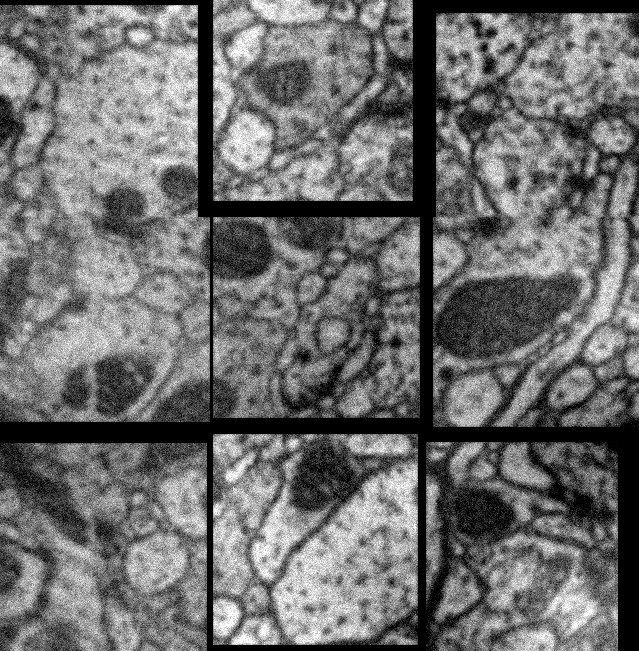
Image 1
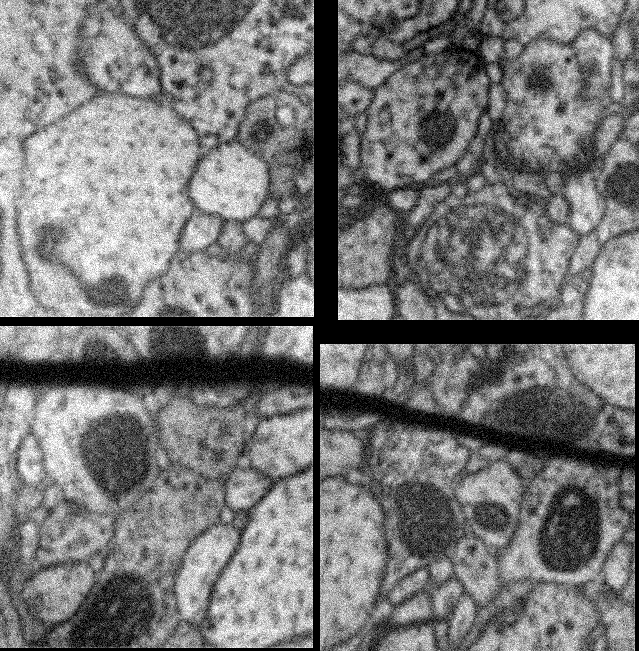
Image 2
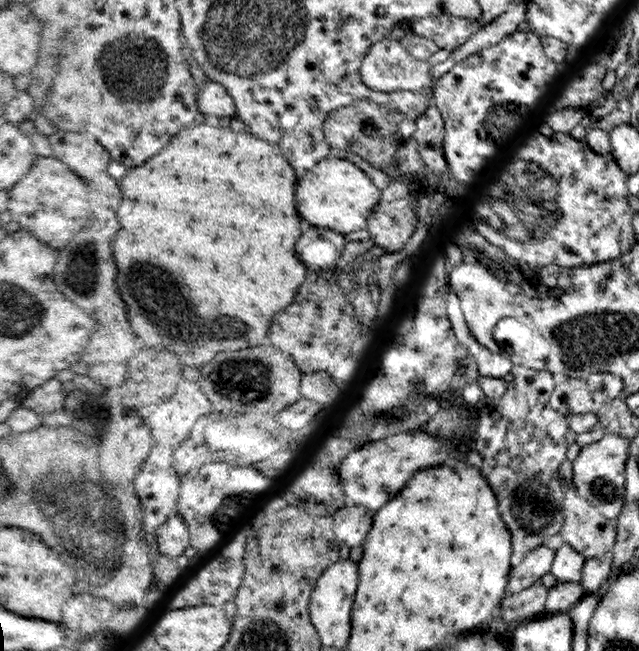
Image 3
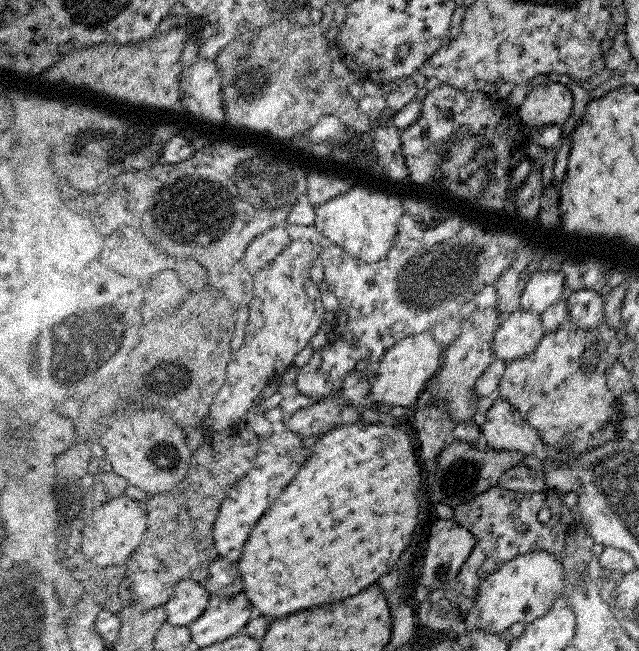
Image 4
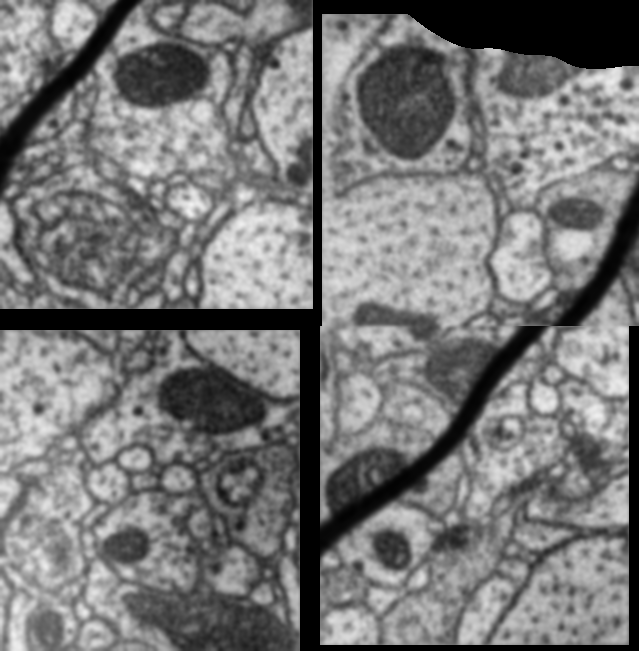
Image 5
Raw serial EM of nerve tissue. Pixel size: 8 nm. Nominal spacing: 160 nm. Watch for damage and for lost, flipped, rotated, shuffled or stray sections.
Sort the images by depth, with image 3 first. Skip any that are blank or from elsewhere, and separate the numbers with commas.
3, 2, 5, 4, 1

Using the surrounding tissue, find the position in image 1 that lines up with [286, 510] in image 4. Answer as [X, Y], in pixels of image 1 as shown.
[328, 536]

